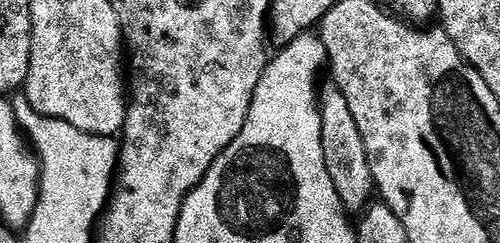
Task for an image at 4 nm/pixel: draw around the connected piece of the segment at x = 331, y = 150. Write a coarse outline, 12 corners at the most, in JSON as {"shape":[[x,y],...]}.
{"shape":[[323,83],[318,109],[332,186],[347,210],[375,199],[348,98]]}

